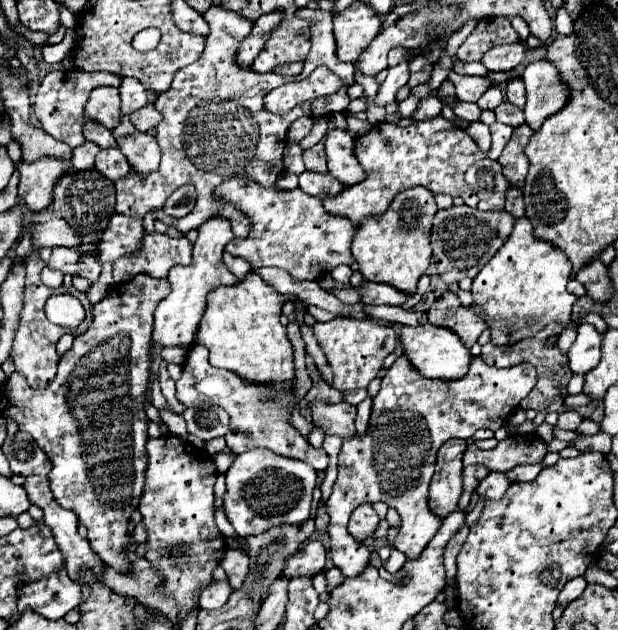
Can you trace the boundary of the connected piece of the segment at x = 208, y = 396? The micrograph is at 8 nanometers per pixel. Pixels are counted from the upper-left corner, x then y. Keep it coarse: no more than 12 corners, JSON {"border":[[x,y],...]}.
{"border":[[188,349],[176,399],[214,403],[230,415],[234,453],[266,447],[328,465],[290,425],[294,389],[256,387]]}

